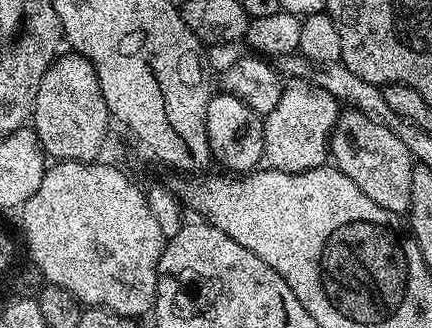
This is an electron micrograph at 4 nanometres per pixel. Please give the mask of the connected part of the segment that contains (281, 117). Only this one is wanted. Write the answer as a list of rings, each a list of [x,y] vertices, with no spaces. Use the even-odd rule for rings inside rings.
[[[306,80],[287,83],[280,94],[280,102],[262,121],[264,130],[264,160],[281,172],[303,172],[321,168],[327,163],[330,133],[340,115],[339,100],[320,86]]]

